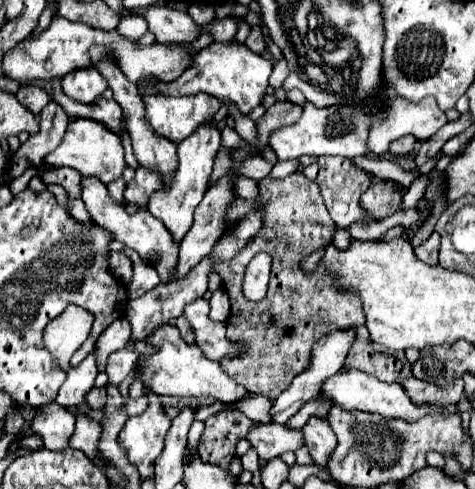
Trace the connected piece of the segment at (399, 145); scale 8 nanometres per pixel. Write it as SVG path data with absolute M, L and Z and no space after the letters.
M407 136L405 140L395 140L395 142L391 144L391 154L395 154L395 156L405 156L405 154L413 152L415 146L417 146L417 142L415 142L415 140L409 140L409 136Z

